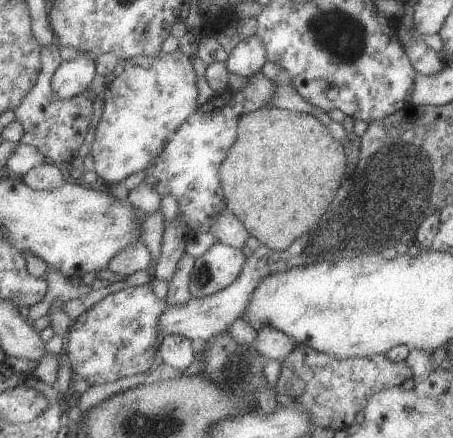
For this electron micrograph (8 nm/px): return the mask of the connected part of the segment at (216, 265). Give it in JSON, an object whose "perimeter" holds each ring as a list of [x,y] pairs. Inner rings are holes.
{"perimeter":[[[219,242],[197,259],[191,278],[194,298],[206,298],[228,289],[243,275],[247,263],[242,249]]]}

